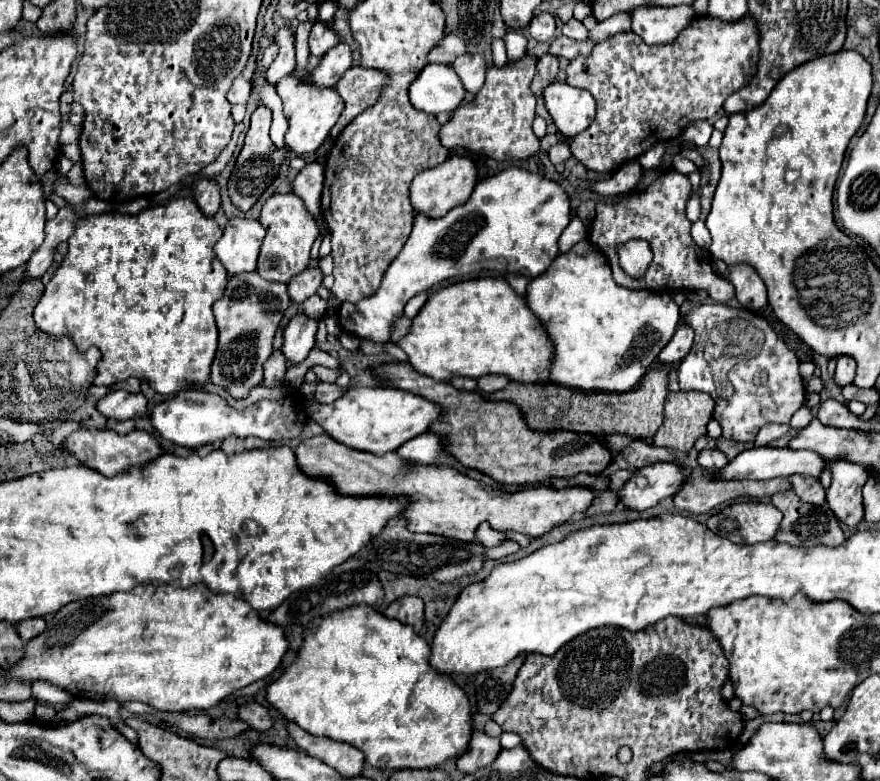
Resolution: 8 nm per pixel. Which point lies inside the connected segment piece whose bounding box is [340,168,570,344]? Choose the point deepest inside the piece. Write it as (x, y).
(512, 222)

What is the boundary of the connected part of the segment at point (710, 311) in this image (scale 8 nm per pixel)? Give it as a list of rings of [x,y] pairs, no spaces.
[[[702,304],[690,310],[682,324],[688,324],[696,332],[696,340],[688,356],[680,362],[678,378],[680,390],[700,390],[714,398],[714,418],[722,424],[724,438],[734,442],[752,442],[756,432],[770,422],[790,422],[792,414],[804,406],[806,390],[802,376],[798,374],[798,358],[796,354],[778,338],[778,334],[770,328],[770,324],[744,308],[732,308],[726,304]]]

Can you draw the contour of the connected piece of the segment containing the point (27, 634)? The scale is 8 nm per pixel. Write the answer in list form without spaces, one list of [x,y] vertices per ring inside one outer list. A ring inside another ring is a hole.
[[[30,618],[30,620],[22,620],[22,624],[16,624],[16,630],[24,642],[38,636],[44,628],[46,628],[44,618]]]

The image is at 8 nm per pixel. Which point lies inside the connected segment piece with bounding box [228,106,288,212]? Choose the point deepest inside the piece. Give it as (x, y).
(257, 165)

